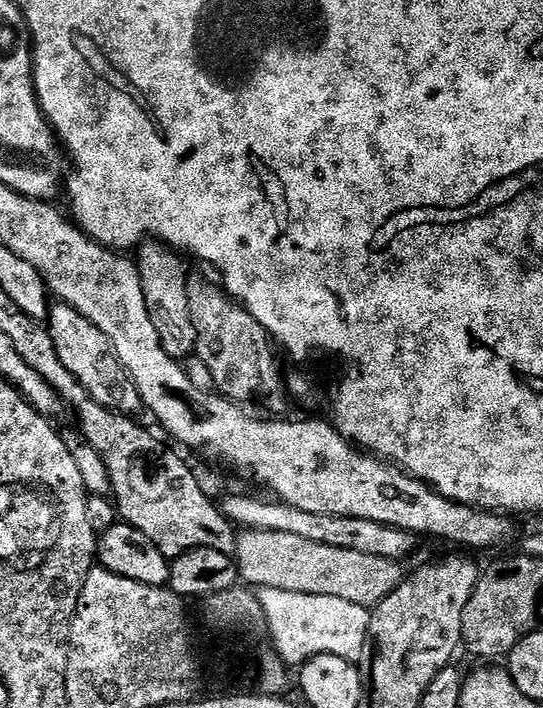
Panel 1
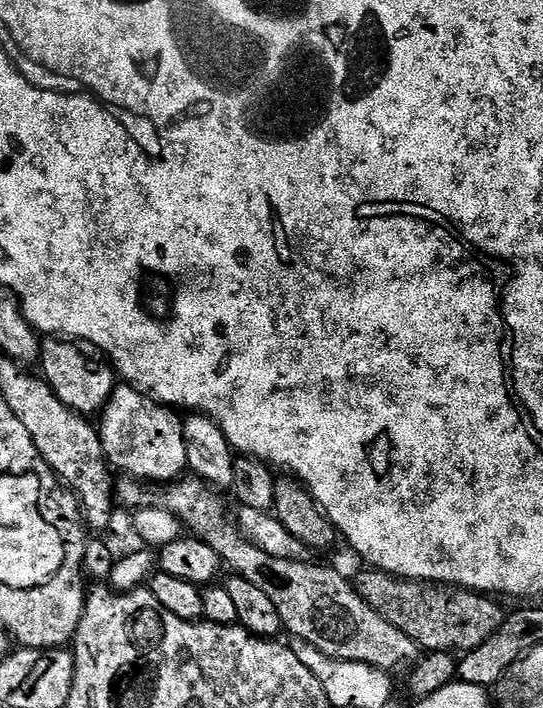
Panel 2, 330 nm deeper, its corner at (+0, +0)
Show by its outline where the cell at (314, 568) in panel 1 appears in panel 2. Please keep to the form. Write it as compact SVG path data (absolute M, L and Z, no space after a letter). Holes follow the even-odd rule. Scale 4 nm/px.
M364 571L368 572L354 580L357 594L378 614L382 614L390 626L398 626L398 630L402 630L402 634L406 634L406 638L413 640L417 648L425 653L463 654L474 650L482 646L486 638L493 636L504 621L505 609L500 609L491 595L443 584L404 580L388 572Z

